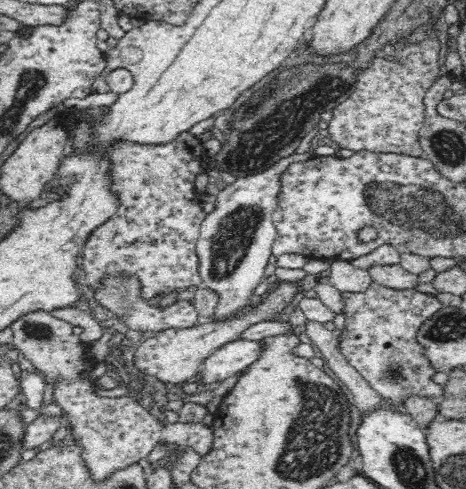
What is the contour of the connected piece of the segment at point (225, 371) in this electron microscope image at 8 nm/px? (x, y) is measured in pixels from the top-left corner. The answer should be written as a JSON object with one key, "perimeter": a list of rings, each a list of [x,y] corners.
{"perimeter":[[[235,340],[219,346],[207,355],[199,368],[201,379],[198,384],[223,382],[239,371],[245,370],[256,358],[259,358],[260,342]]]}

